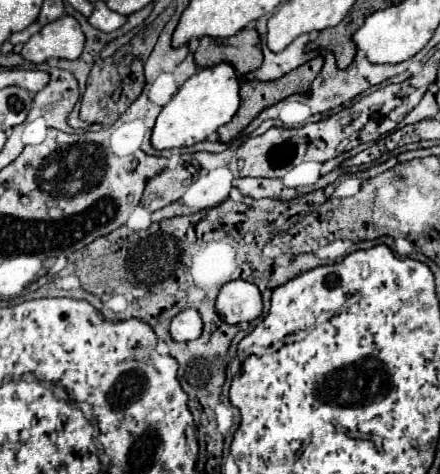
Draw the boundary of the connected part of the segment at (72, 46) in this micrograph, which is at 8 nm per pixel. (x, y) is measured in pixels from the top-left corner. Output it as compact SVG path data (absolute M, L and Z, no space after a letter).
M61 16L33 34L25 42L21 56L33 64L41 64L49 58L77 60L83 52L83 44L85 34L81 32L79 22L73 16Z

